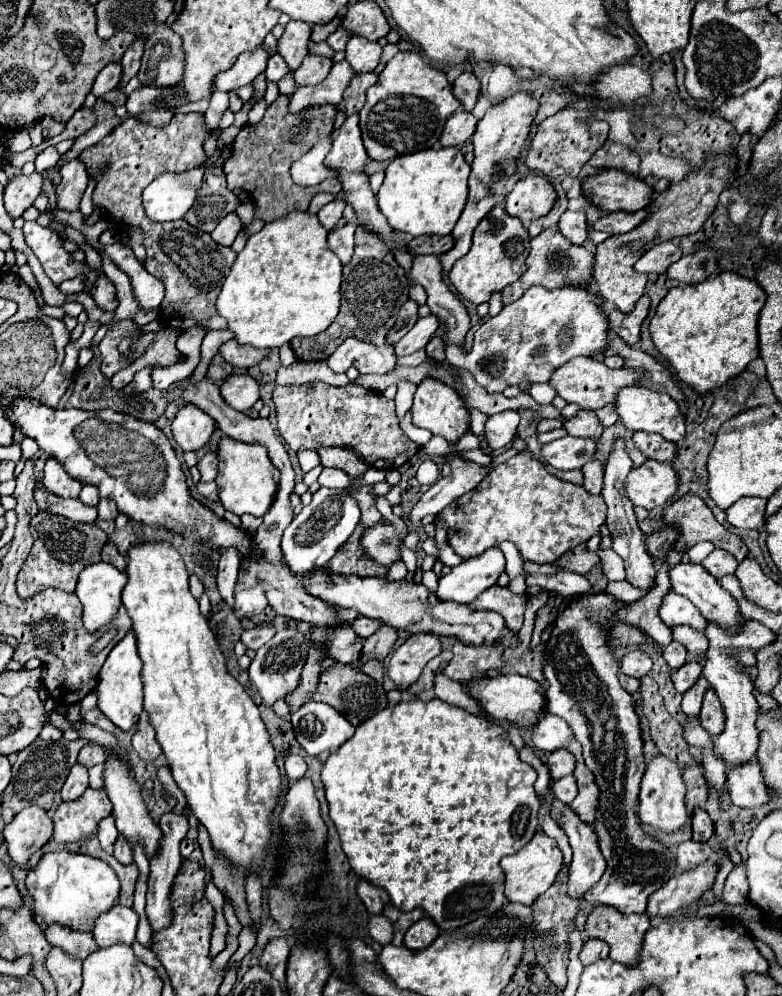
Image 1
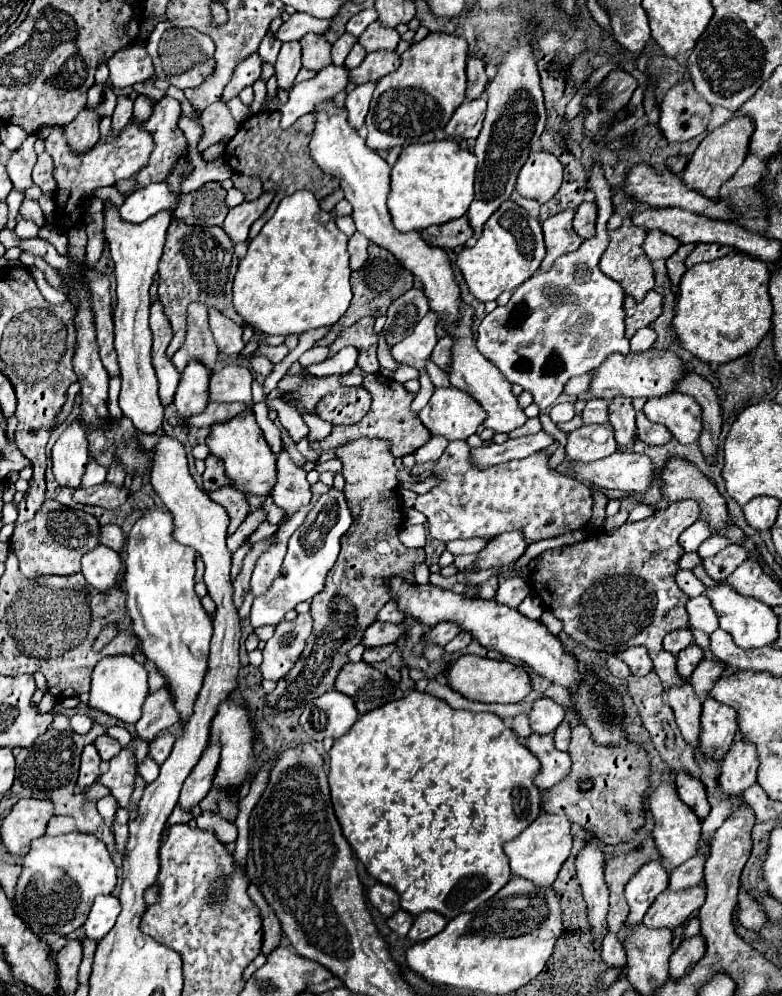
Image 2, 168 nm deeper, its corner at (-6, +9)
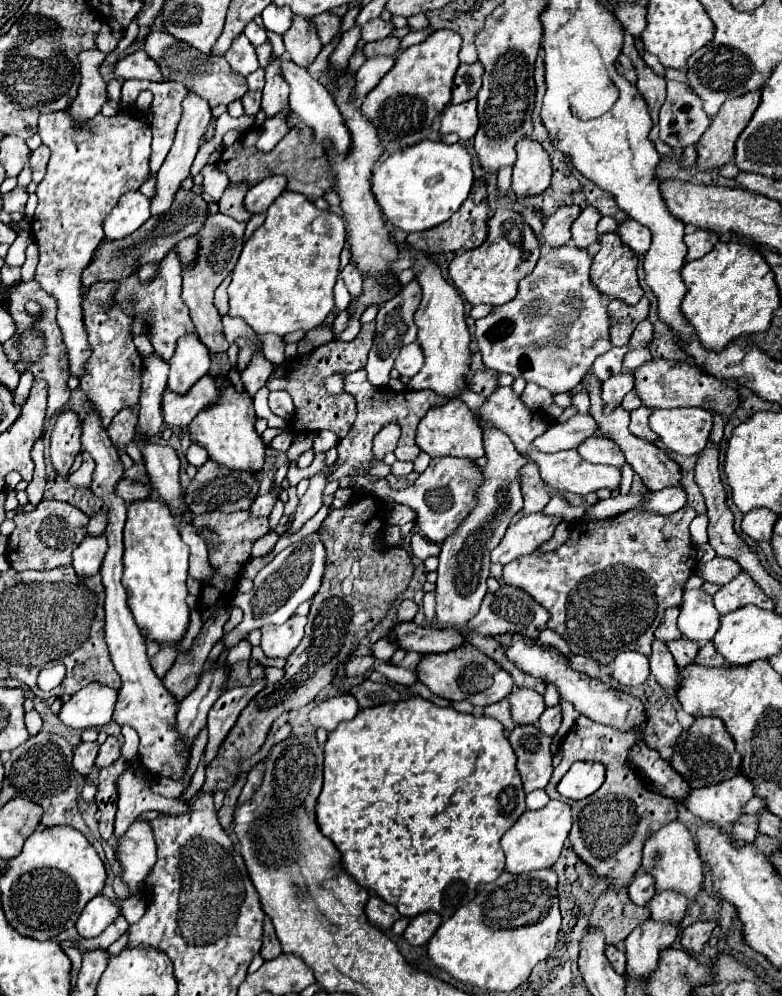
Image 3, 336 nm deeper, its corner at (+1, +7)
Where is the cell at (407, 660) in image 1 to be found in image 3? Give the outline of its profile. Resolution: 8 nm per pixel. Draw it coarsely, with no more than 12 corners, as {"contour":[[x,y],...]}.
{"contour":[[481,418],[487,464],[473,512],[441,544],[439,628],[461,628],[487,594],[489,554],[523,510],[519,456]]}

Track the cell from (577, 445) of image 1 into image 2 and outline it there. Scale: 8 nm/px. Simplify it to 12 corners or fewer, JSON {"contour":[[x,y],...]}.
{"contour":[[610,424],[570,432],[566,456],[594,462],[616,452]]}

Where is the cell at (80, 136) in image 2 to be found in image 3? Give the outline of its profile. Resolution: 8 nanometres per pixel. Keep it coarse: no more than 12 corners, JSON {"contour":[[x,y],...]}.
{"contour":[[85,50],[77,98],[69,106],[75,120],[99,114],[107,100],[99,66],[105,54]]}

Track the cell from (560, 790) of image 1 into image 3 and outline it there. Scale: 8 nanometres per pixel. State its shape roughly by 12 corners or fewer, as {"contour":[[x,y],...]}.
{"contour":[[521,724],[509,734],[523,790],[545,788],[553,738]]}

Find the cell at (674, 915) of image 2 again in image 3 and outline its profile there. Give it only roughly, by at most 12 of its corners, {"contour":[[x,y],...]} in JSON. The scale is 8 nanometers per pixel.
{"contour":[[645,920],[625,940],[627,976],[645,980],[677,938],[675,924]]}

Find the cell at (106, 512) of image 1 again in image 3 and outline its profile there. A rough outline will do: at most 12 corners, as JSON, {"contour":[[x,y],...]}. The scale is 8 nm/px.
{"contour":[[139,404],[121,410],[107,428],[119,450],[135,438]]}

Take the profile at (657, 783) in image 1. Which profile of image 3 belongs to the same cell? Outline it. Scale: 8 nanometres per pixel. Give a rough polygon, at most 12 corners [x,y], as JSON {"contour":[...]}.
{"contour":[[679,820],[643,848],[655,892],[675,890],[693,902],[703,864]]}

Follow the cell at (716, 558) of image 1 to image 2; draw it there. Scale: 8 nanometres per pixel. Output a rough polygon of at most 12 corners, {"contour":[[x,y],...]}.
{"contour":[[730,544],[716,556],[704,558],[712,580],[726,580],[748,554]]}

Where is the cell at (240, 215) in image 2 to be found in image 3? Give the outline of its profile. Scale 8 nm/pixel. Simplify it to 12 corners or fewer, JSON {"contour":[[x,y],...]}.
{"contour":[[269,176],[249,188],[245,208],[267,212],[287,188],[285,176]]}

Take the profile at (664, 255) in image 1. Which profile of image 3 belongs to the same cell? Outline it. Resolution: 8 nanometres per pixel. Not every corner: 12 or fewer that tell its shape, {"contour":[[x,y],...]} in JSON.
{"contour":[[627,218],[617,226],[621,240],[637,254],[651,246],[651,232]]}

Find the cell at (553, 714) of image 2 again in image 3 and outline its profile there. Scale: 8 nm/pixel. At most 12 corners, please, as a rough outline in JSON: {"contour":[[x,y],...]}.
{"contour":[[515,688],[507,700],[519,724],[537,724],[543,696]]}

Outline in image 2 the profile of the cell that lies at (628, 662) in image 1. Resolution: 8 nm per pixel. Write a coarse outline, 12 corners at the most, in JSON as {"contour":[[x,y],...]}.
{"contour":[[644,646],[622,652],[634,676],[652,670],[652,658]]}

